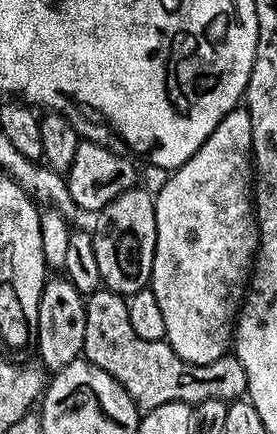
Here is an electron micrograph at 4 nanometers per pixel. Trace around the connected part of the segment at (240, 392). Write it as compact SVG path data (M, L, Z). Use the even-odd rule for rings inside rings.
M99 288L86 298L86 327L84 328L85 361L96 364L108 372L126 389L139 411L160 408L169 402L196 403L219 398L227 404L246 394L244 364L233 353L208 364L186 362L163 340L140 340L128 324L128 301L123 295Z

